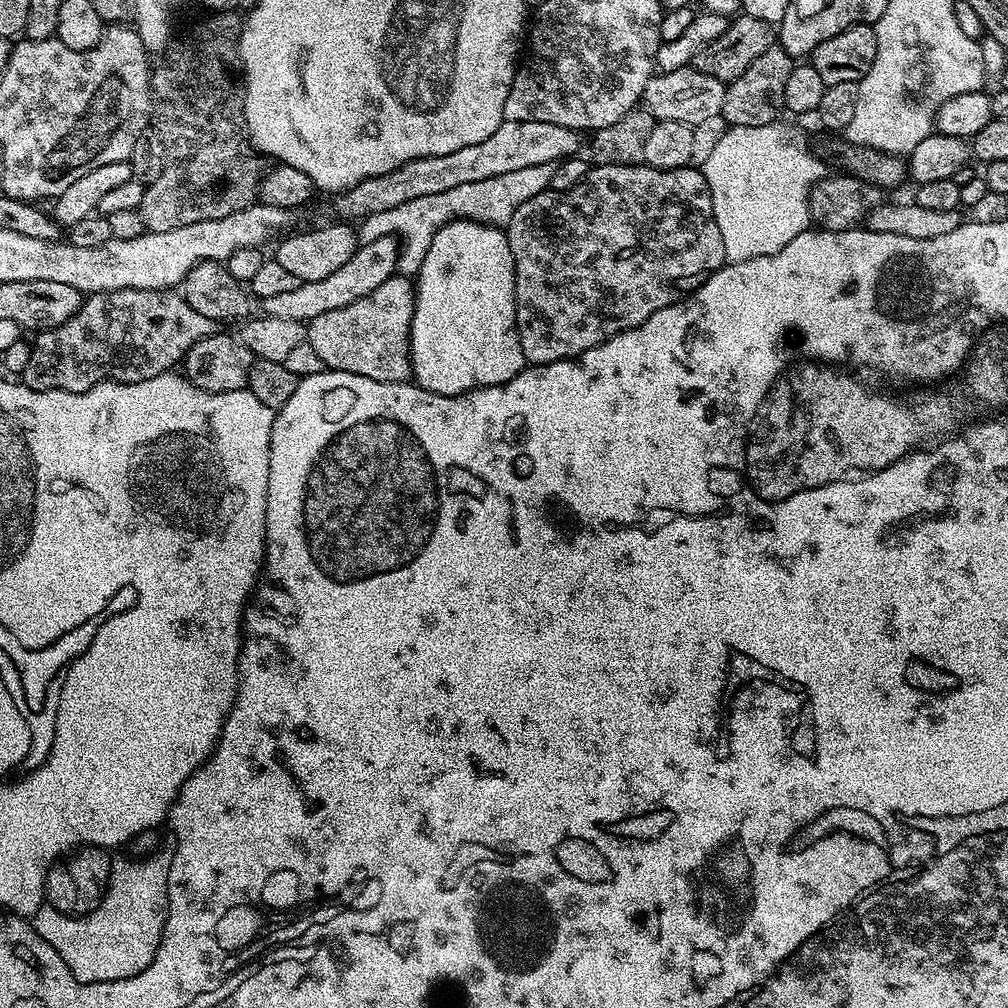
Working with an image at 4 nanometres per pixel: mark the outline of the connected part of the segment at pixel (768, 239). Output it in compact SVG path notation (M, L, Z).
M784 123L725 127L702 163L727 263L778 254L786 242L809 231L813 223L808 195L824 179L826 169L808 149L807 138Z

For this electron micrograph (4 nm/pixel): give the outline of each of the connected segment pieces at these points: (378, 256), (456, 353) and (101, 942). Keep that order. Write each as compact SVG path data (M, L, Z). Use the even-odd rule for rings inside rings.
M383 236L369 244L361 243L350 262L338 266L334 274L327 278L318 278L318 282L302 282L298 290L286 290L286 294L274 294L274 298L262 301L262 312L274 318L290 318L294 322L304 324L318 318L318 314L326 314L326 310L338 310L342 306L350 306L350 302L358 302L370 290L378 290L386 278L397 271L400 259L400 245L397 237Z
M451 220L434 234L434 238L430 242L430 250L426 254L419 272L414 277L414 287L416 289L416 305L414 306L414 318L408 346L412 354L412 376L420 387L434 394L460 396L463 392L472 391L473 388L489 388L510 382L510 378L514 378L524 369L526 361L522 354L520 337L516 335L516 267L507 231L491 224L479 224L473 220Z
M156 856L156 860L148 860L148 864L120 864L116 868L116 880L112 880L112 892L108 892L108 900L104 900L104 908L92 916L92 920L73 920L59 913L57 907L45 906L37 910L31 917L32 929L36 931L66 962L66 966L74 974L74 978L83 984L109 984L115 980L134 978L154 962L154 954L160 945L160 939L168 917L168 879L170 878L170 862L168 856Z

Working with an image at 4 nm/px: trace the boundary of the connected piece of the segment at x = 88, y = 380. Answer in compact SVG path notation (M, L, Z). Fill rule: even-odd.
M159 288L118 290L107 294L93 292L69 320L62 322L62 326L39 333L31 341L30 362L26 362L22 382L27 388L39 392L46 390L82 392L85 388L106 379L114 380L117 384L142 382L163 372L173 371L194 345L202 342L202 338L210 338L217 330L216 321L198 314L198 310L187 304L183 295L176 290Z

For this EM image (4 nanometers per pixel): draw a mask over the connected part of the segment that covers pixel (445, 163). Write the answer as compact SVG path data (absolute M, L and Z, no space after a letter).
M504 120L483 142L474 142L474 146L466 146L462 150L453 150L450 154L431 156L430 158L414 158L414 162L406 162L398 166L398 170L390 170L390 174L382 174L378 178L366 178L353 188L339 193L332 204L336 211L335 219L340 222L363 222L366 217L382 214L382 210L394 210L402 206L402 202L414 202L414 198L426 198L426 194L442 194L442 190L451 190L454 186L462 186L462 182L482 182L482 178L494 178L498 174L510 174L510 170L523 170L525 166L542 166L556 164L567 156L572 156L580 148L581 133L570 126L554 126L552 122L514 122Z

